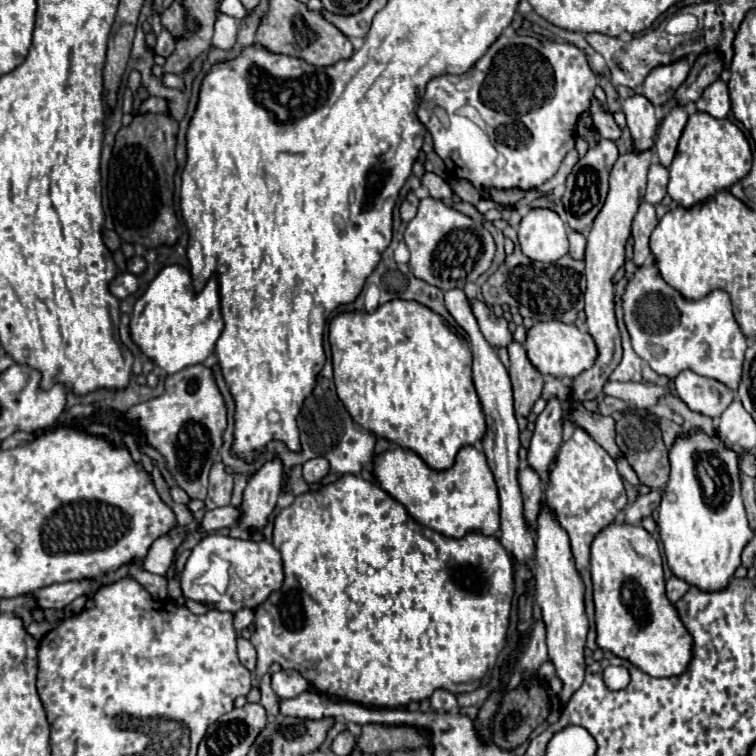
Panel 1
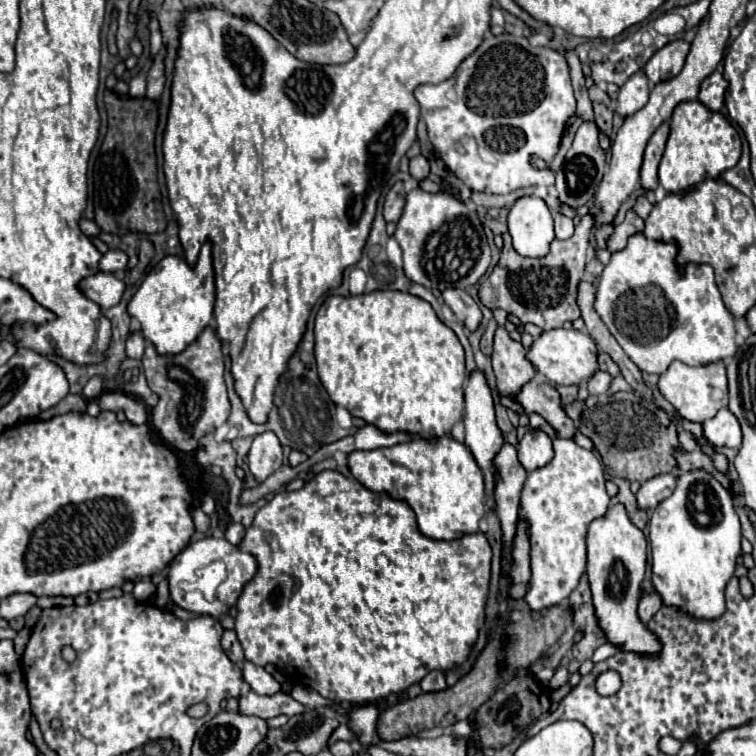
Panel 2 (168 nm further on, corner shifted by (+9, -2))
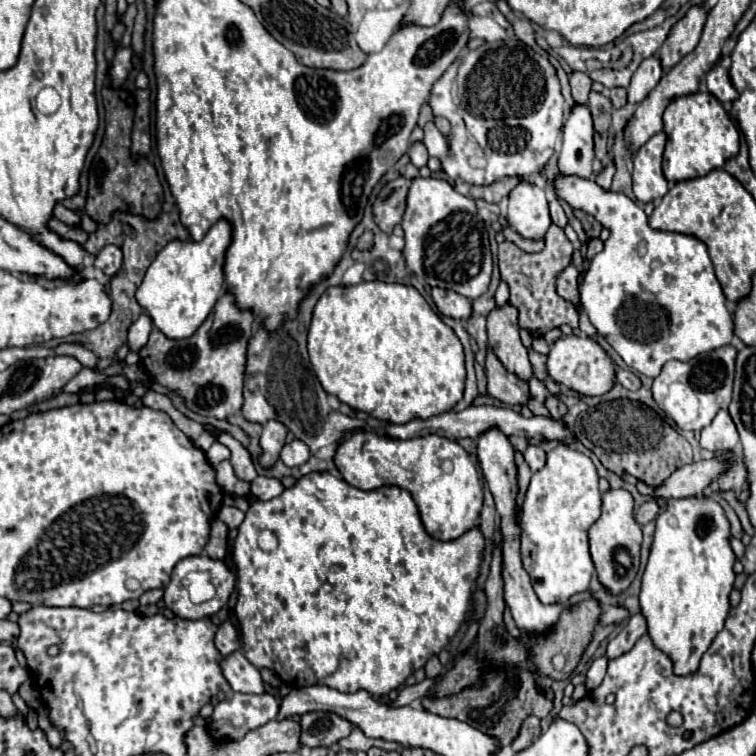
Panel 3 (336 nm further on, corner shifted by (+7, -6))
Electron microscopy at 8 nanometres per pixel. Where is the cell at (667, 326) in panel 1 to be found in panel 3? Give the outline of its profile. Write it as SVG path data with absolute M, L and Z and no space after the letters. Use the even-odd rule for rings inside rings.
M559 174L555 180L555 194L563 198L571 208L579 208L595 216L605 228L611 230L611 236L605 242L605 250L599 252L589 264L589 272L581 284L581 304L601 338L607 340L607 344L623 358L631 370L637 370L649 378L657 378L663 364L669 360L689 362L703 352L731 344L735 336L733 316L715 278L707 246L701 240L677 232L653 230L647 224L647 214L639 204L635 204L625 194L601 190L595 180L565 178Z

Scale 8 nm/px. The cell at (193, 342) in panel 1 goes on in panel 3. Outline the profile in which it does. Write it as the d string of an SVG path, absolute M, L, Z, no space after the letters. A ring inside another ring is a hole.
M219 220L201 242L173 240L157 254L141 286L137 288L137 302L149 314L153 326L171 340L185 340L211 314L223 290L223 260L231 240L231 226Z

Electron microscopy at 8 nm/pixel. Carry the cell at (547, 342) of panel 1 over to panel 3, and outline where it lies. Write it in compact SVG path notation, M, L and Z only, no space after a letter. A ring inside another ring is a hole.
M563 336L555 340L547 354L547 374L561 386L581 394L581 396L601 396L611 390L613 386L613 364L607 352L593 340L593 338L581 338L581 336Z

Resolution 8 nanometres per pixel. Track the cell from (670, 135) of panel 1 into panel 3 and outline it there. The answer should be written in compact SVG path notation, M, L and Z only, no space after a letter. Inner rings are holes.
M659 132L649 138L633 158L633 192L641 204L661 200L669 190L661 170L665 142L667 134Z

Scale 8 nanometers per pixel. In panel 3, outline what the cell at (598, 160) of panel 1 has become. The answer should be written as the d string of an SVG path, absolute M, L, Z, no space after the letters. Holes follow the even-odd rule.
M575 106L565 120L563 146L559 152L559 170L565 176L591 178L593 174L593 120L587 106Z

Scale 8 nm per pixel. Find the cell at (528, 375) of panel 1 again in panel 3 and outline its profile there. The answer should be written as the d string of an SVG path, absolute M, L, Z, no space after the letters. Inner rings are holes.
M513 306L495 308L487 318L487 336L493 352L501 360L507 372L515 374L521 380L531 380L533 368L527 358L527 348L521 344L519 326L517 326L517 310Z

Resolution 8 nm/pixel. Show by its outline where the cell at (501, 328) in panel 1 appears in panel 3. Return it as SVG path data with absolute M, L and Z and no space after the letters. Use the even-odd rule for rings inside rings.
M433 288L431 296L433 296L433 302L437 304L437 308L443 316L451 316L455 320L469 320L473 314L471 300L453 292L453 290Z

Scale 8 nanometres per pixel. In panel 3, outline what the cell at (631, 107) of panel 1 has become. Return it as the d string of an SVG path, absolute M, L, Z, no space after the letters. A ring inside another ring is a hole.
M651 56L647 60L641 62L641 66L635 70L631 84L627 88L627 102L629 104L639 104L647 98L647 94L653 90L653 86L657 86L657 82L663 76L663 68L659 58Z

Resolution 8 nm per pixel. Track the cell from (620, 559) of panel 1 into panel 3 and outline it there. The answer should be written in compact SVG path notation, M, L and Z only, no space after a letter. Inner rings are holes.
M609 490L603 494L599 520L589 528L591 558L597 570L599 582L615 596L625 592L639 572L639 548L641 548L641 526L633 518L633 498L625 490Z

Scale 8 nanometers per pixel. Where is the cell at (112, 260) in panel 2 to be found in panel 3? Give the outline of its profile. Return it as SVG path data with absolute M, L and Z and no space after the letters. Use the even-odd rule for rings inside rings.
M105 246L97 256L95 256L95 268L103 270L107 276L115 276L117 270L121 268L123 254L119 246Z

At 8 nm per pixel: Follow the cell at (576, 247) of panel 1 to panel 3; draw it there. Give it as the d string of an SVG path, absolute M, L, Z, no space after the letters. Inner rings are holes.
M549 192L549 208L551 208L551 220L553 224L557 224L559 228L565 228L569 222L567 222L567 214L565 210L561 208L561 204L557 202L557 198Z

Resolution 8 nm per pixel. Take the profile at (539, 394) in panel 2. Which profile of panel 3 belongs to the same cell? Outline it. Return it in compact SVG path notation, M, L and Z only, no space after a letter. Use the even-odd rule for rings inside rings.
M487 346L487 390L493 398L501 400L503 404L509 406L525 406L531 400L529 394L529 384L521 382L519 378L513 378L513 374L509 374L499 358L493 354L491 346Z

